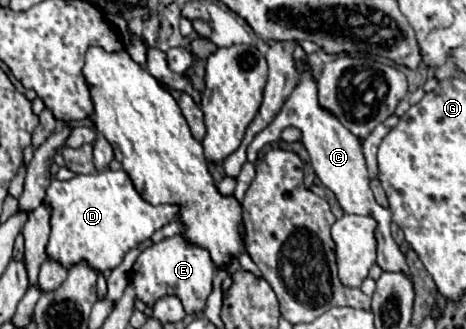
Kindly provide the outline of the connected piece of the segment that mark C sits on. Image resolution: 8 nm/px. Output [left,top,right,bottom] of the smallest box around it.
[248,71,410,279]

